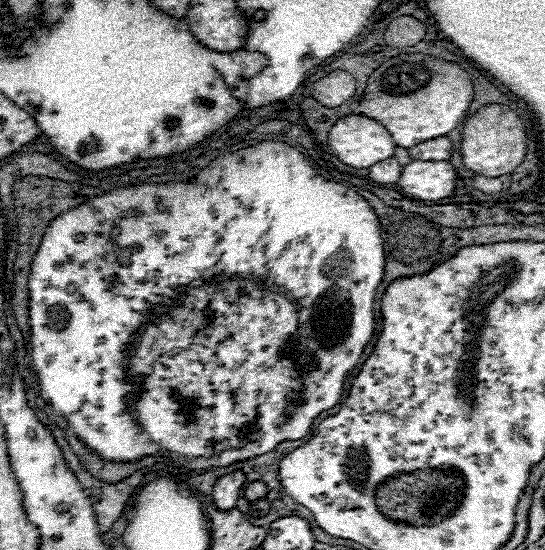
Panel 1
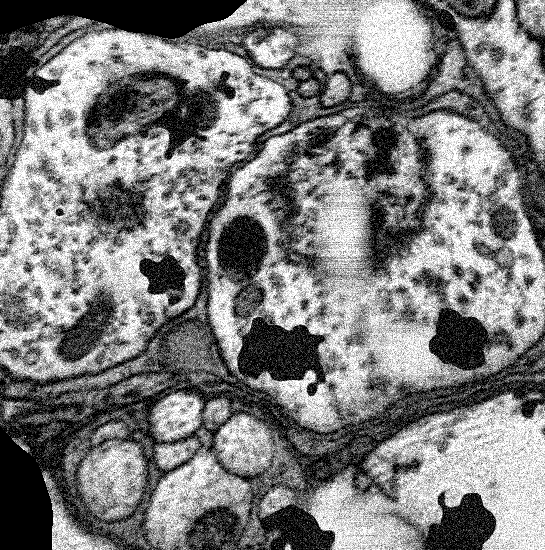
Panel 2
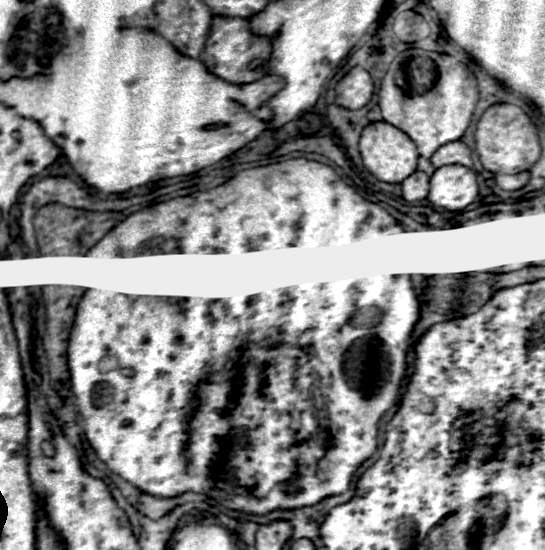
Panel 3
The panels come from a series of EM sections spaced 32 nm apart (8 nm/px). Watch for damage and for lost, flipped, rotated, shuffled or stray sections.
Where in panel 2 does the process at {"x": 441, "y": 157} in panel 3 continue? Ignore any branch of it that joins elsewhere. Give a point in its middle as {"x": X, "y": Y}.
{"x": 165, "y": 456}

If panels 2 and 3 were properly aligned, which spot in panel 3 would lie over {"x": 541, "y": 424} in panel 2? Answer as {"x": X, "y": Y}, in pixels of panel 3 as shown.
{"x": 87, "y": 148}

